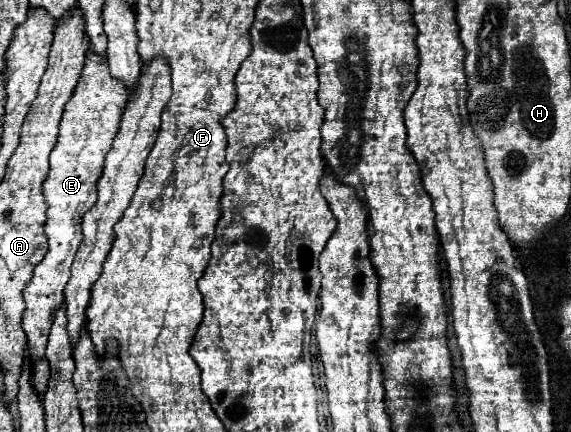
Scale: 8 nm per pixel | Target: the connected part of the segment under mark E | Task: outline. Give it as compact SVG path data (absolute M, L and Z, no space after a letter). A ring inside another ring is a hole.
M87 51L79 83L73 89L73 95L67 101L65 111L63 111L57 145L55 145L55 149L51 151L51 157L49 157L51 159L51 171L49 171L49 177L47 177L47 181L43 185L43 195L45 195L45 203L47 203L45 235L49 239L49 251L47 251L45 259L35 267L33 279L29 281L29 285L23 291L25 303L27 303L27 309L23 313L23 331L27 333L27 339L29 339L29 351L31 351L31 359L33 359L33 385L37 389L39 397L45 395L47 377L49 377L49 365L47 365L47 359L45 359L47 335L49 335L55 311L59 309L59 305L63 301L63 289L65 289L65 285L67 285L67 281L71 277L73 257L75 257L75 253L77 253L77 249L81 245L81 219L97 201L97 181L99 181L101 171L103 171L105 155L111 149L111 141L115 139L115 133L119 129L119 121L121 121L123 109L127 105L127 97L129 97L129 93L127 93L123 81L111 77L109 65L107 65L107 57L99 57L97 53Z

